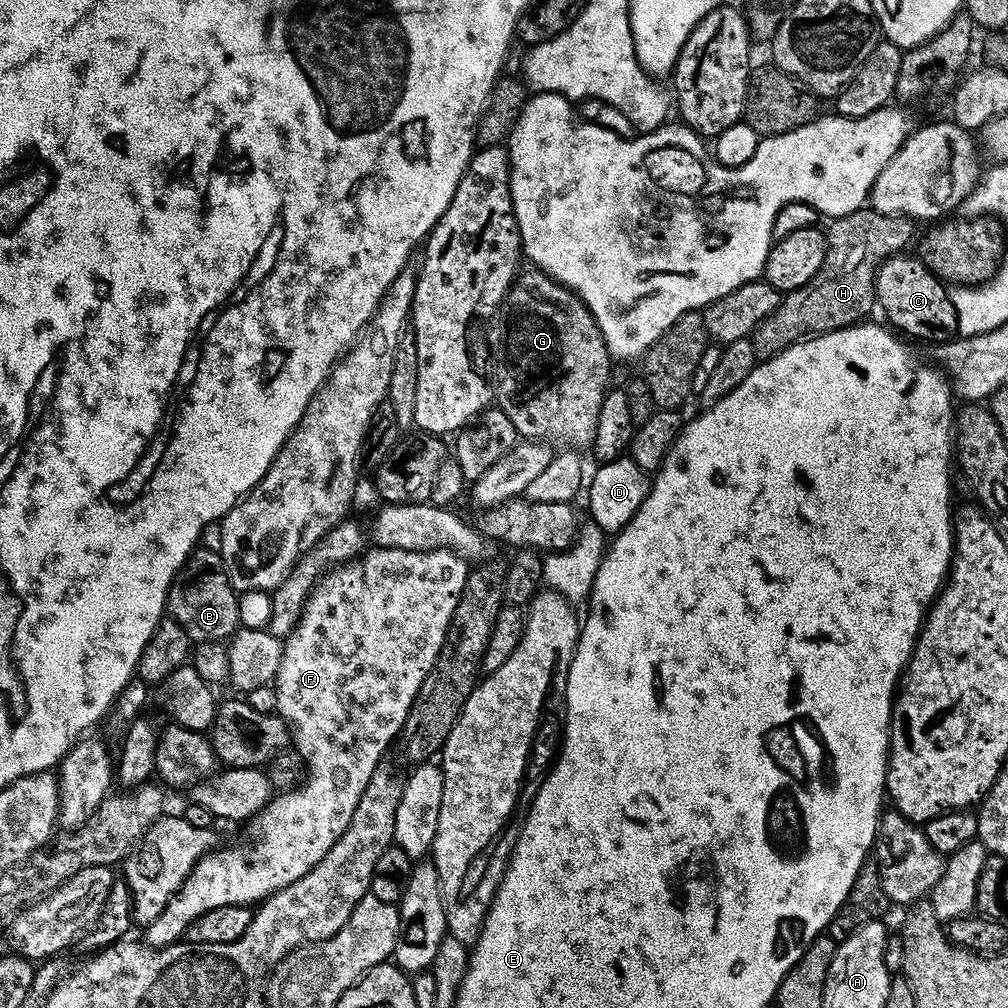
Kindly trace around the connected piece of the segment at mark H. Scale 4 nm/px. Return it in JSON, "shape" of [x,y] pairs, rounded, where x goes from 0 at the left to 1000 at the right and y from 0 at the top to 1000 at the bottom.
{"shape":[[[854,208],[842,214],[836,214],[824,224],[826,226],[820,227],[819,230],[821,251],[819,260],[815,260],[815,268],[812,268],[810,275],[800,284],[781,291],[775,297],[772,308],[767,310],[762,316],[757,317],[753,325],[746,330],[744,336],[750,348],[751,358],[766,357],[773,349],[784,347],[790,341],[797,341],[799,337],[807,337],[809,333],[818,333],[860,318],[864,314],[861,313],[865,309],[868,311],[871,306],[868,269],[875,261],[874,256],[896,251],[900,247],[897,245],[905,238],[905,226],[907,226],[906,219],[900,216],[873,214],[864,208]]]}

